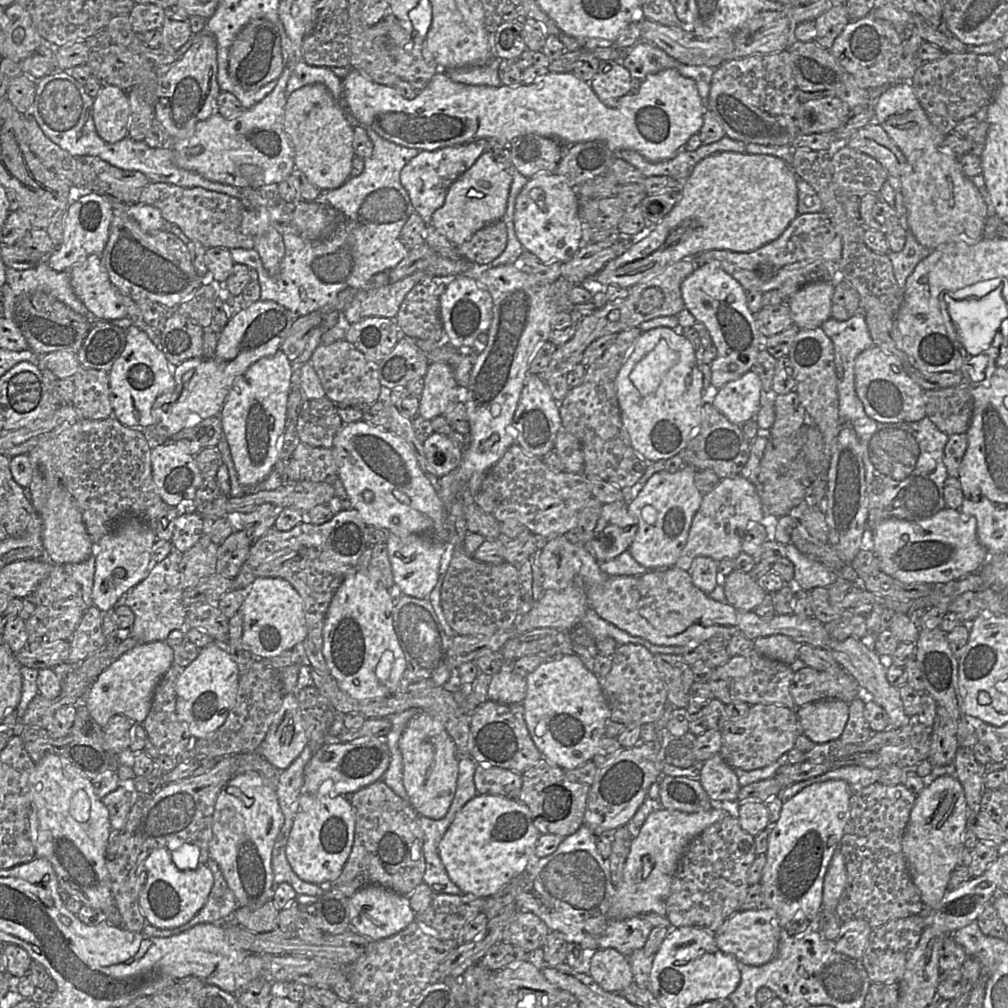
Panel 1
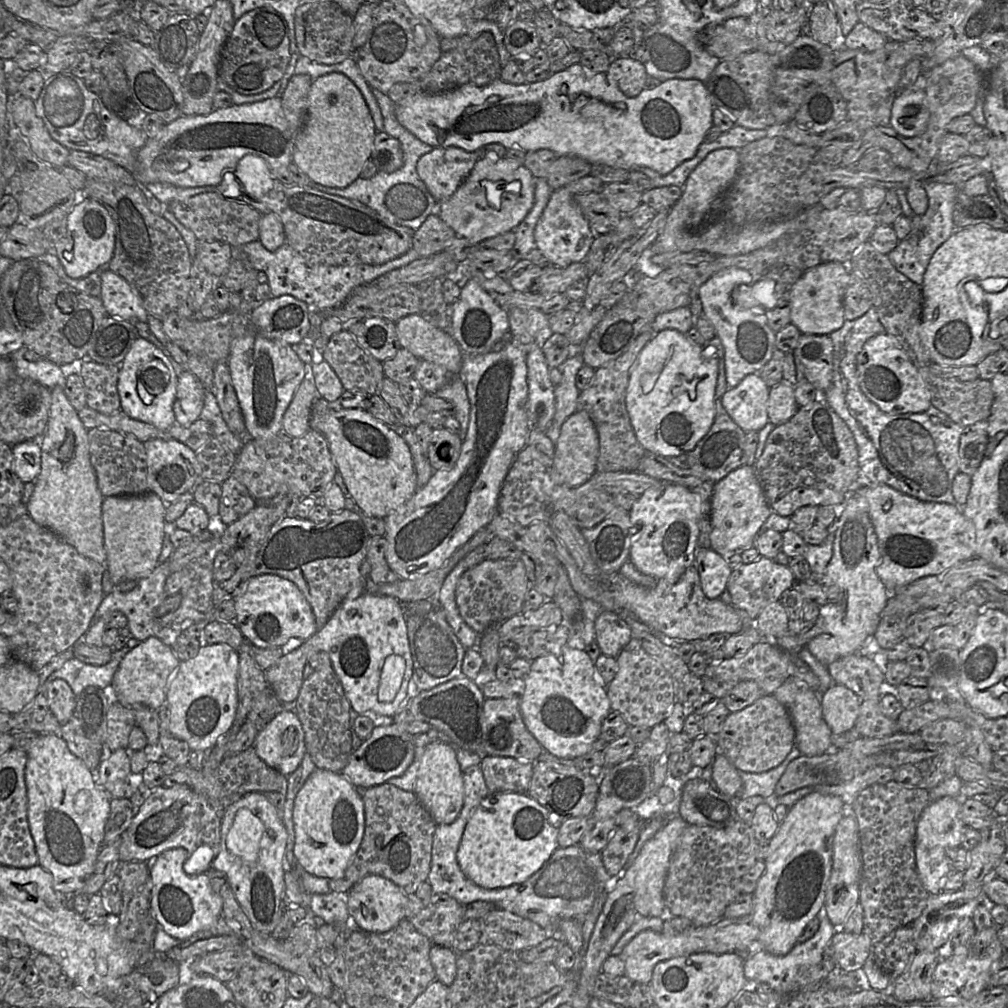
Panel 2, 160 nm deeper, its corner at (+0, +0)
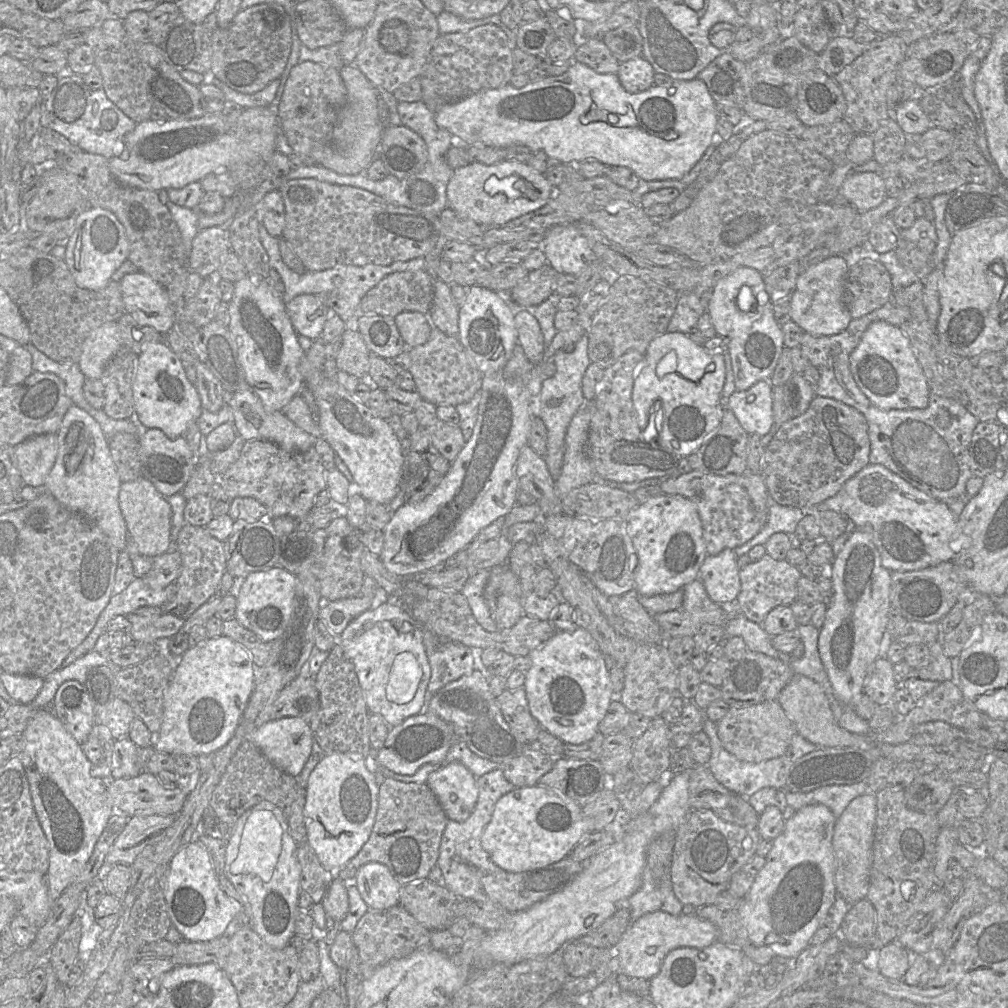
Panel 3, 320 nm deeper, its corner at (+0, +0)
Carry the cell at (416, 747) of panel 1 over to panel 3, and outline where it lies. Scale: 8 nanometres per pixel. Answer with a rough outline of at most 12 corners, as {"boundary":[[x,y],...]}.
{"boundary":[[462,763],[431,772],[426,784],[447,818],[464,822],[478,799]]}

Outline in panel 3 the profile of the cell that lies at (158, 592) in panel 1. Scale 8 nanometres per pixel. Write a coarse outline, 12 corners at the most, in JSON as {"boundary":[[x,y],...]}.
{"boundary":[[135,578],[112,595],[88,636],[65,658],[68,666],[93,651],[108,622],[167,601],[164,589]]}

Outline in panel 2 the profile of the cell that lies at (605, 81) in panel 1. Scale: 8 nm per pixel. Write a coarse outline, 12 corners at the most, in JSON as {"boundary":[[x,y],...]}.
{"boundary":[[612,59],[606,76],[628,97],[646,87],[645,67]]}

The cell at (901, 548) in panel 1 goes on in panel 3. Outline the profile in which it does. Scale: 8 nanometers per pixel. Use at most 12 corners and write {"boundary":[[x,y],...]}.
{"boundary":[[868,463],[816,507],[869,534],[890,572],[952,561],[947,504]]}

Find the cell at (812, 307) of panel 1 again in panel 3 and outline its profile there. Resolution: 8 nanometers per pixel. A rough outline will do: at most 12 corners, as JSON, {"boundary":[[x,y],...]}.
{"boundary":[[847,256],[801,272],[790,315],[804,333],[830,336],[852,317],[843,301]]}

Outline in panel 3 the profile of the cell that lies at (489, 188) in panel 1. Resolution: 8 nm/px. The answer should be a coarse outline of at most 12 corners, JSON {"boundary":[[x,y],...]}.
{"boundary":[[504,159],[454,170],[448,207],[488,227],[543,207],[544,174]]}

